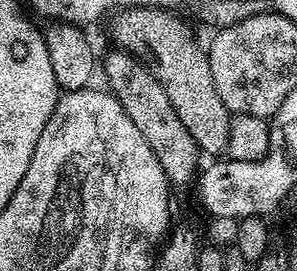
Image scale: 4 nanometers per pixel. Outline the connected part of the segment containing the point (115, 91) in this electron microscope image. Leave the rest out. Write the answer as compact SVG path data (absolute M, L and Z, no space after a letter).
M113 50L100 63L101 74L102 71L106 74L105 86L116 97L116 101L120 101L124 113L128 113L128 118L134 122L136 129L144 133L144 141L148 141L152 153L156 153L156 161L160 161L171 184L175 188L182 187L185 183L193 184L200 171L198 142L192 133L188 133L188 129L184 129L184 121L176 117L176 109L172 101L168 101L168 93L164 93L160 81L149 66L129 51Z

